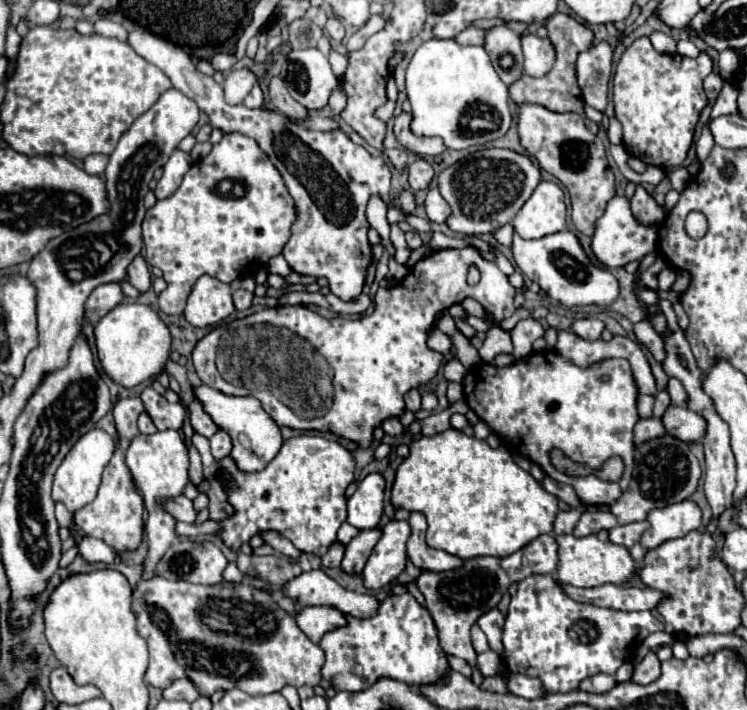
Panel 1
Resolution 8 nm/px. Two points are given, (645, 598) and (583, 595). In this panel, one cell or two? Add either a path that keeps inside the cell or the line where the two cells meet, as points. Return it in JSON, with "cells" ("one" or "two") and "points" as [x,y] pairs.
{"cells":"one","points":[[614,592]]}

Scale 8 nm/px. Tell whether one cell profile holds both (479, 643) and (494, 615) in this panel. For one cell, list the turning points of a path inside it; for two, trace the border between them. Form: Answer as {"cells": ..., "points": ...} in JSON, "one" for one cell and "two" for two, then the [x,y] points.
{"cells":"two","points":[[477,624],[480,626],[480,629],[482,629],[482,631],[486,634],[489,648]]}

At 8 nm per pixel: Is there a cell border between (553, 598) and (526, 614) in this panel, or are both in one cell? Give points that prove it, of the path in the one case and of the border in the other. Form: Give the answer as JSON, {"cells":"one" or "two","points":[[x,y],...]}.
{"cells":"one","points":[[544,601],[542,615]]}

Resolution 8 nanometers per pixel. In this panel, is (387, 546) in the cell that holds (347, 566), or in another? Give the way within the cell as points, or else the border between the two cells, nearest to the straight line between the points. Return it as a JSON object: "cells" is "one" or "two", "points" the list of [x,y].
{"cells":"two","points":[[361,576],[368,557],[370,557],[376,543],[380,540],[381,529]]}

